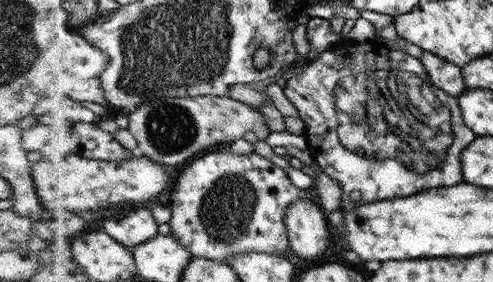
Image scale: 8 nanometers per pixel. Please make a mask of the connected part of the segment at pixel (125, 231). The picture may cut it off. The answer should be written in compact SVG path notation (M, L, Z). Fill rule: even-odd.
M142 207L142 209L130 213L121 221L116 221L116 219L106 221L105 228L107 233L116 240L133 248L158 236L160 223L152 209Z

